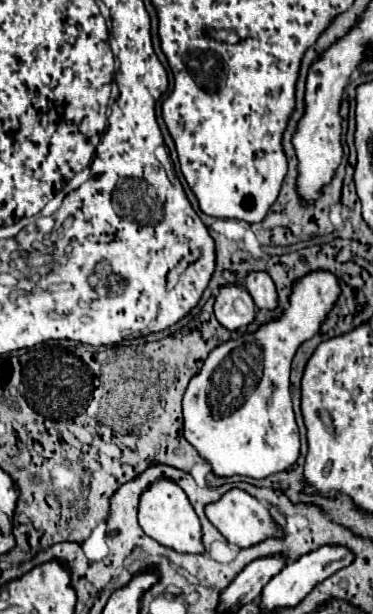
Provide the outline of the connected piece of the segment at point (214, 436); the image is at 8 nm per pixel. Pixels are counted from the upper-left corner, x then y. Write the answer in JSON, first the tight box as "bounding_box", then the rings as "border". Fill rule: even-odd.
{"bounding_box":[182,270,340,478],"border":[[[312,270],[298,278],[290,290],[290,306],[284,308],[280,318],[258,326],[254,332],[240,334],[216,346],[204,360],[200,372],[190,380],[182,406],[184,406],[184,436],[212,466],[216,476],[250,476],[266,478],[270,474],[290,468],[300,456],[298,426],[294,420],[290,400],[290,364],[302,342],[310,340],[326,320],[340,296],[340,284],[330,270]]]}

